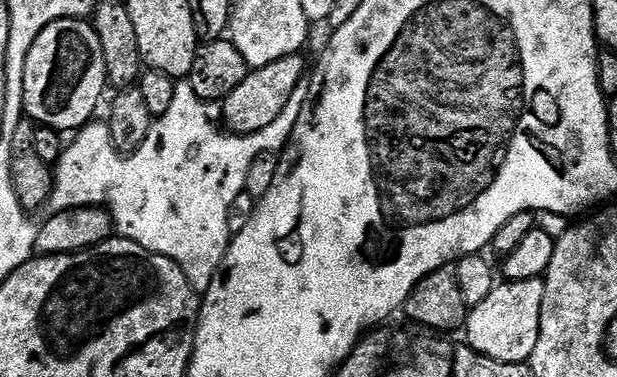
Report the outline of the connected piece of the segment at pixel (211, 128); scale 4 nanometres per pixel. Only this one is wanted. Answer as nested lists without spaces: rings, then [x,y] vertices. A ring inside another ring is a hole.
[[[188,83],[178,84],[173,91],[173,102],[163,116],[150,124],[149,133],[140,147],[124,155],[113,145],[109,126],[104,120],[97,119],[86,125],[72,138],[74,141],[66,149],[64,146],[60,150],[55,161],[55,180],[51,185],[52,208],[60,211],[109,205],[112,228],[120,236],[139,243],[139,247],[147,251],[171,259],[181,266],[186,278],[199,276],[208,267],[209,260],[216,255],[217,248],[219,253],[230,232],[221,213],[227,212],[229,204],[245,193],[245,174],[259,150],[257,145],[248,145],[245,142],[248,140],[234,140],[232,136],[226,135],[222,126],[213,122],[213,113],[209,109],[212,109],[210,102],[195,95]]]

